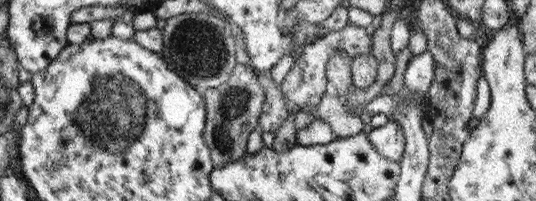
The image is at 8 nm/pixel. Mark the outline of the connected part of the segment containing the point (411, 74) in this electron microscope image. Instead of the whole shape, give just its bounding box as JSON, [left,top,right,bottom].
[404,51,435,95]

